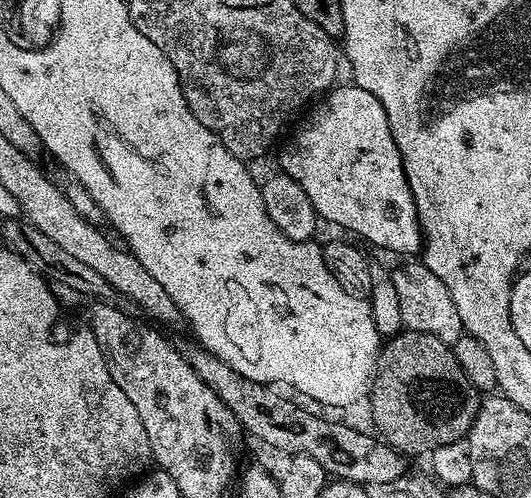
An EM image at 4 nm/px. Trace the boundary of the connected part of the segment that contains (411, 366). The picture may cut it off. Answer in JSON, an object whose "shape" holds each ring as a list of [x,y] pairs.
{"shape":[[[404,328],[402,332],[388,336],[382,342],[375,364],[375,377],[369,390],[371,417],[375,420],[374,432],[388,445],[398,449],[400,454],[429,455],[437,447],[445,447],[445,443],[464,440],[471,432],[480,400],[479,390],[473,387],[473,383],[469,383],[469,379],[465,379],[465,371],[461,371],[461,363],[457,363],[454,348],[437,339],[437,335]]]}

